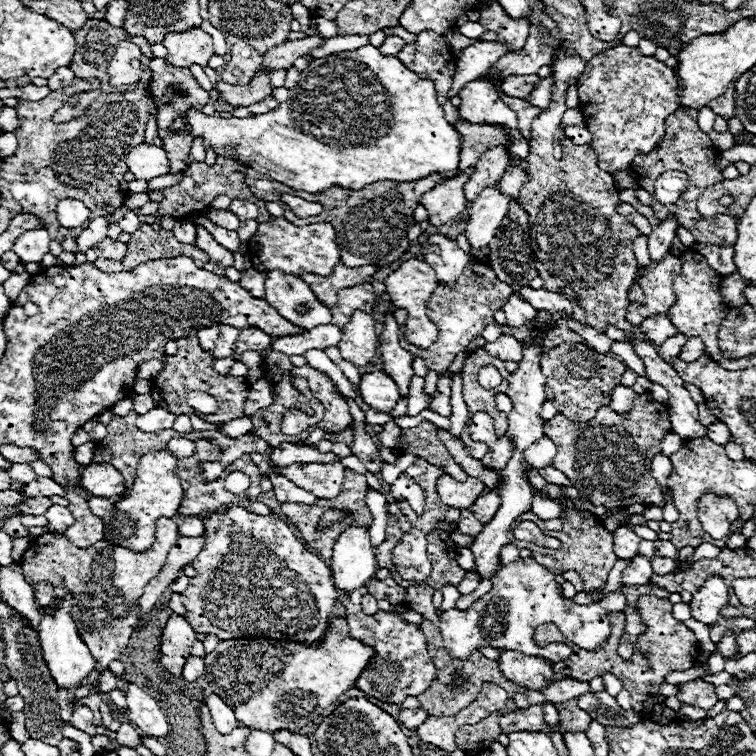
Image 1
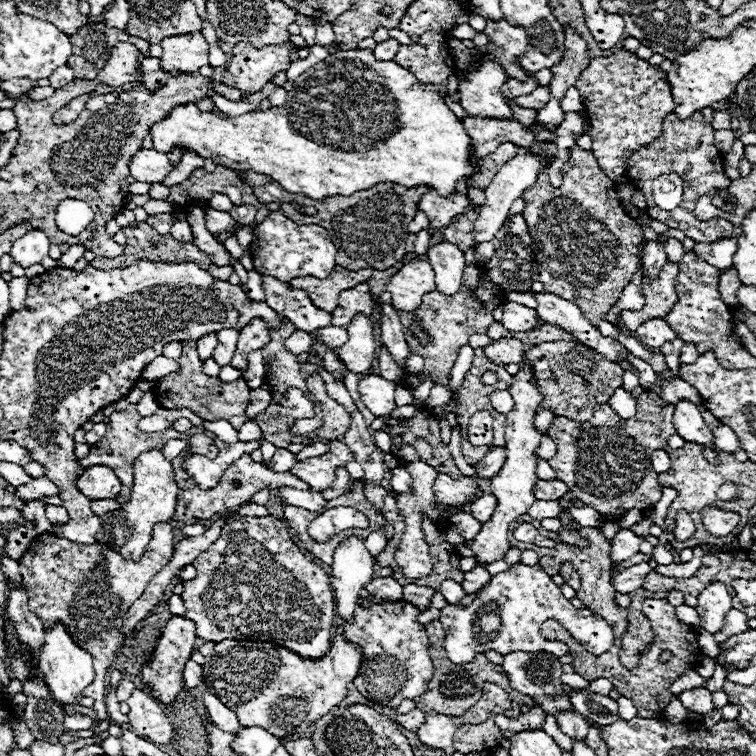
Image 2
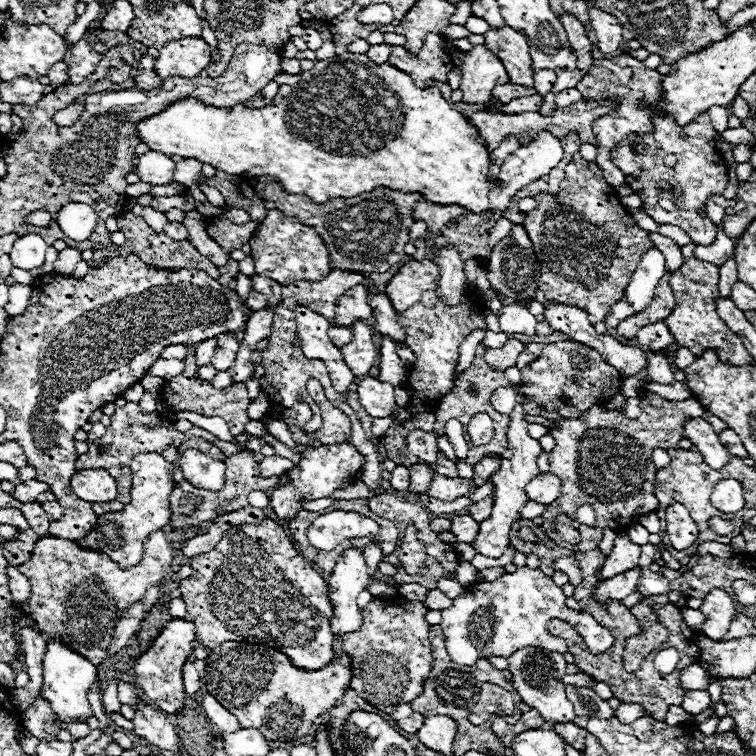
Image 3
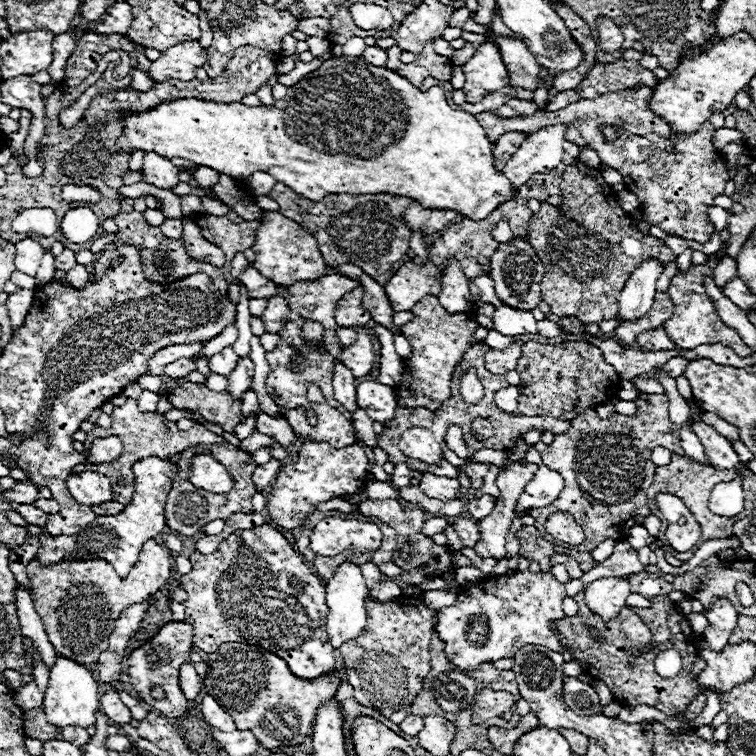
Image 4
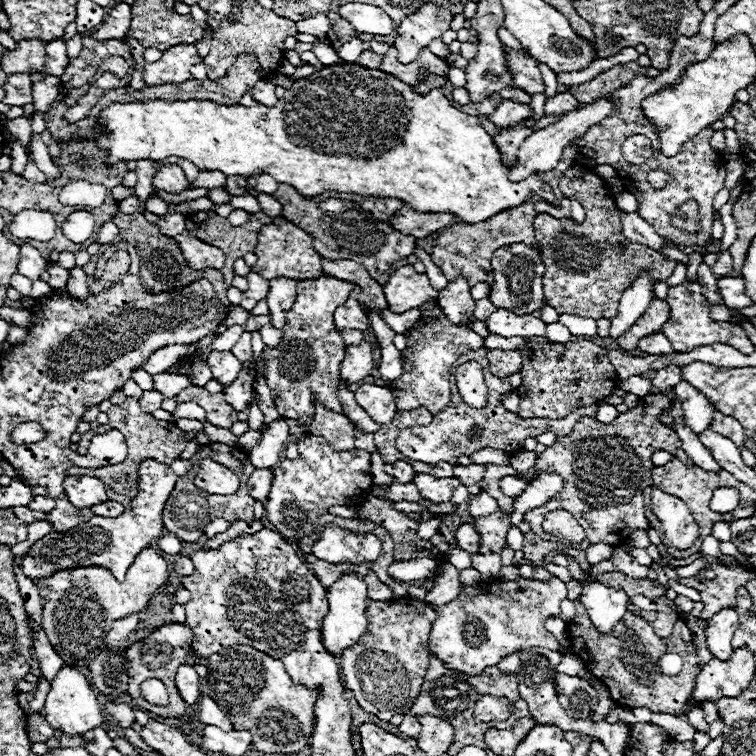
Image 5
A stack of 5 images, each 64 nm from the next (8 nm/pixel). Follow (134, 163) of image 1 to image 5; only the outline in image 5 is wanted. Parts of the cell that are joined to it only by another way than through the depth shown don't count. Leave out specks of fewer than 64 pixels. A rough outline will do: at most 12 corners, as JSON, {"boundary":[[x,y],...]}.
{"boundary":[[176,164],[162,166],[154,188],[180,194],[194,188]]}

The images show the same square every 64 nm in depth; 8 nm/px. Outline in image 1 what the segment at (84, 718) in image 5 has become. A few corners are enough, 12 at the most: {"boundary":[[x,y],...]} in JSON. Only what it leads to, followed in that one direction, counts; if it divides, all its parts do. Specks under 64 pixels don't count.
{"boundary":[[72,596],[42,616],[40,646],[60,690],[94,670],[70,618]]}

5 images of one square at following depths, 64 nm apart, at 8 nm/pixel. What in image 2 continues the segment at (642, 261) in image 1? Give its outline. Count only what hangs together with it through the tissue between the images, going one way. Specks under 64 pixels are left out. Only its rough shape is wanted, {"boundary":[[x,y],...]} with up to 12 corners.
{"boundary":[[642,264],[624,296],[610,308],[606,320],[616,324],[624,310],[640,310],[645,304]]}

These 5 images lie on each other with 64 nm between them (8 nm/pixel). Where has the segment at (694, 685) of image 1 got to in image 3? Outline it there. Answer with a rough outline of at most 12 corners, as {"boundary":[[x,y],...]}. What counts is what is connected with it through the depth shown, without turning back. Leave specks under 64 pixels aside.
{"boundary":[[706,690],[686,694],[682,708],[690,716],[710,706]]}

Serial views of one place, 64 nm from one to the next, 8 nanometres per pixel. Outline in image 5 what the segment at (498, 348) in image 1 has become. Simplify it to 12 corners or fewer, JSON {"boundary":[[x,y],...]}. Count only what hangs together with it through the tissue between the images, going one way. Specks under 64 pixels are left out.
{"boundary":[[488,350],[490,372],[510,376],[520,372],[518,350]]}

